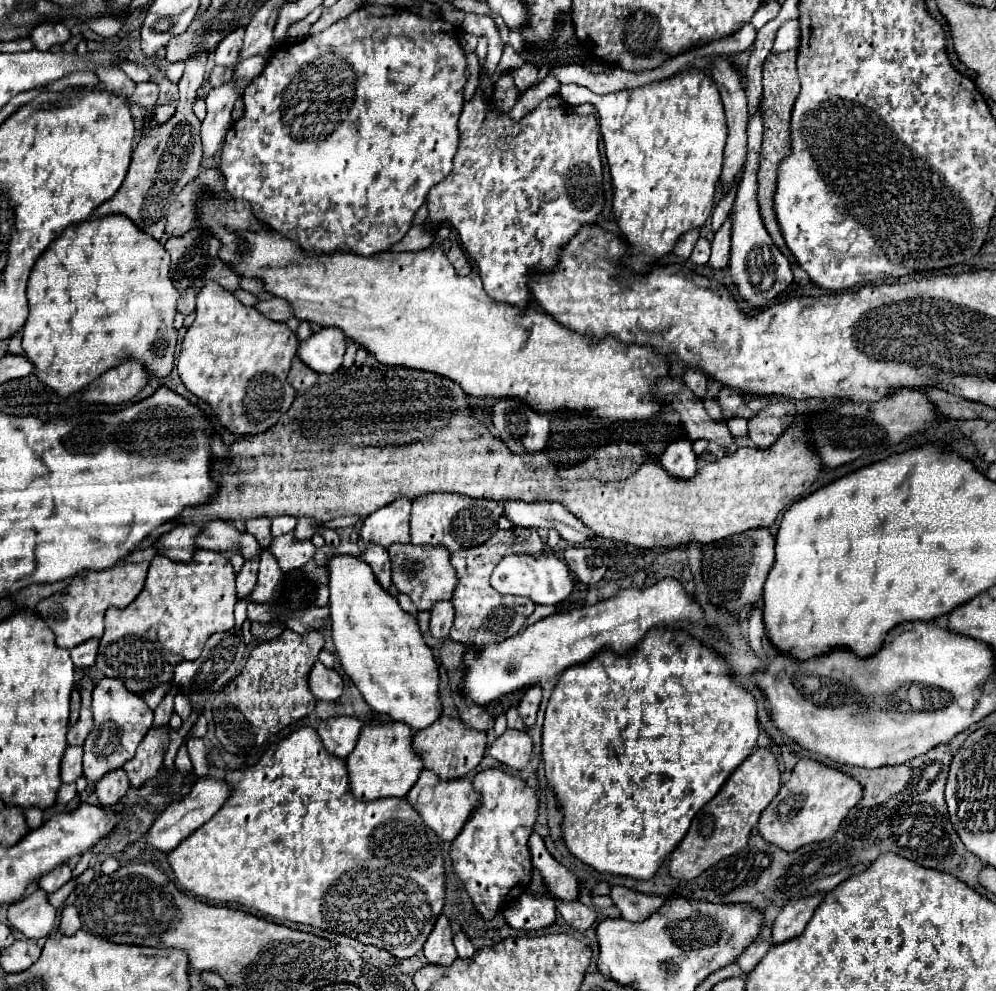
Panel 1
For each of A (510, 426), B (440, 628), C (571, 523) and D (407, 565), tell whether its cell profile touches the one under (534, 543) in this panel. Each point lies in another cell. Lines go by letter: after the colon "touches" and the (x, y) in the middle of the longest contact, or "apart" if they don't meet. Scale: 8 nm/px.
A: apart
B: touches (453, 618)
C: touches (525, 527)
D: touches (455, 573)

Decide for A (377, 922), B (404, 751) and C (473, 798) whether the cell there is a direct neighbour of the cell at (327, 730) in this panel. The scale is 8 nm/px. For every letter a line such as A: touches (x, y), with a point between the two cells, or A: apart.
A: touches (324, 747)
B: touches (356, 741)
C: apart

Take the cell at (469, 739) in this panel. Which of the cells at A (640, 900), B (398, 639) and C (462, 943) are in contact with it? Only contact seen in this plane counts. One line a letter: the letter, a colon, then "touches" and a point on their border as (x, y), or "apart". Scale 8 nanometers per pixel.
A: apart
B: touches (428, 726)
C: apart

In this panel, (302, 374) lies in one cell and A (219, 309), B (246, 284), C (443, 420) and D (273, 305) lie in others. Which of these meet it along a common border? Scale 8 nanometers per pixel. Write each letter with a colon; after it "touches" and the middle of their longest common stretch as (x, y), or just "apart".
A: touches (287, 376)
B: apart
C: touches (308, 388)
D: apart

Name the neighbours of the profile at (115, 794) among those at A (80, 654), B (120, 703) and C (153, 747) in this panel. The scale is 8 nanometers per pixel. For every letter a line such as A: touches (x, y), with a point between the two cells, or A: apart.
A: apart
B: touches (104, 776)
C: touches (127, 776)

